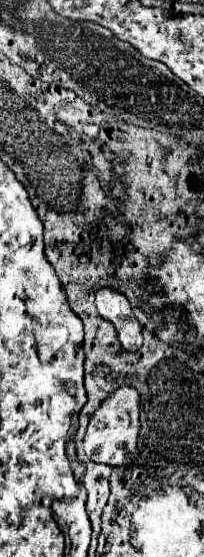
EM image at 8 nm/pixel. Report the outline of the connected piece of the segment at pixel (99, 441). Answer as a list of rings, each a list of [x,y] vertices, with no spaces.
[[[122,386],[112,392],[106,402],[92,414],[86,436],[84,436],[84,452],[92,462],[122,466],[128,468],[138,460],[138,432],[140,432],[140,394],[136,388]]]

